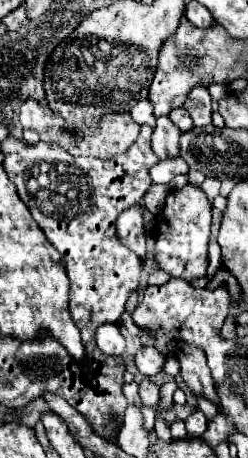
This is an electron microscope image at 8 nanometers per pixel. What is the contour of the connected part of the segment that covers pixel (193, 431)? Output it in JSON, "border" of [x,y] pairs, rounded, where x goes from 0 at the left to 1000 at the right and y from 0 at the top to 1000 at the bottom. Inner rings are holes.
{"border":[[[782,897],[774,906],[758,906],[750,915],[750,937],[766,954],[806,954],[831,941],[831,910],[815,897]]]}

